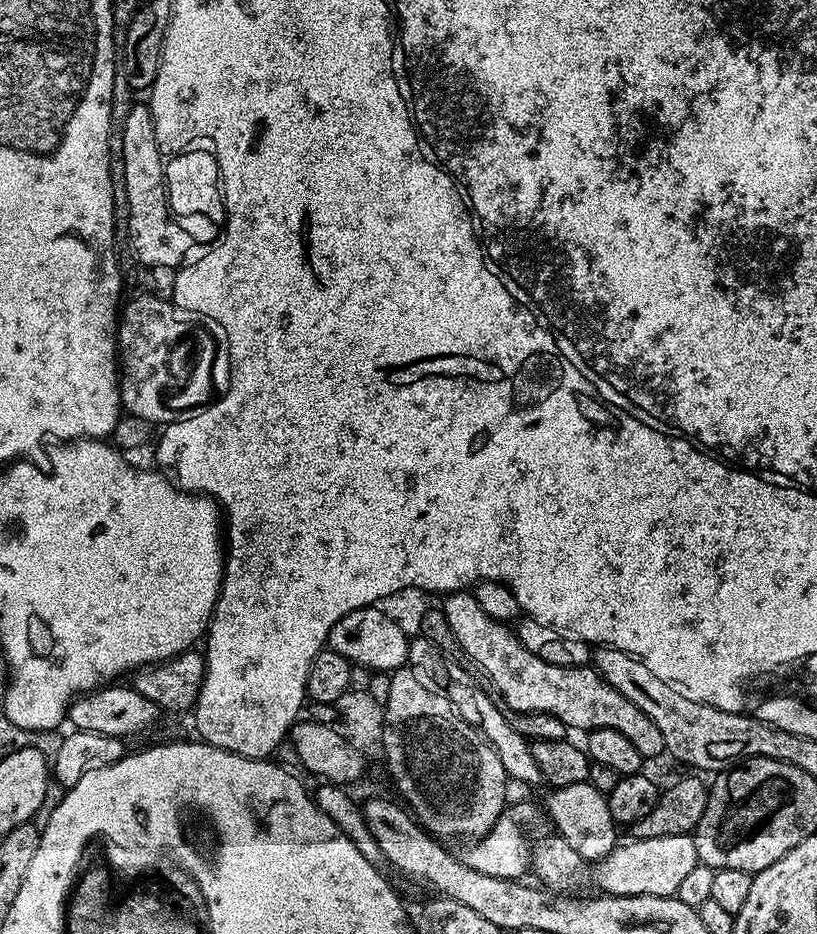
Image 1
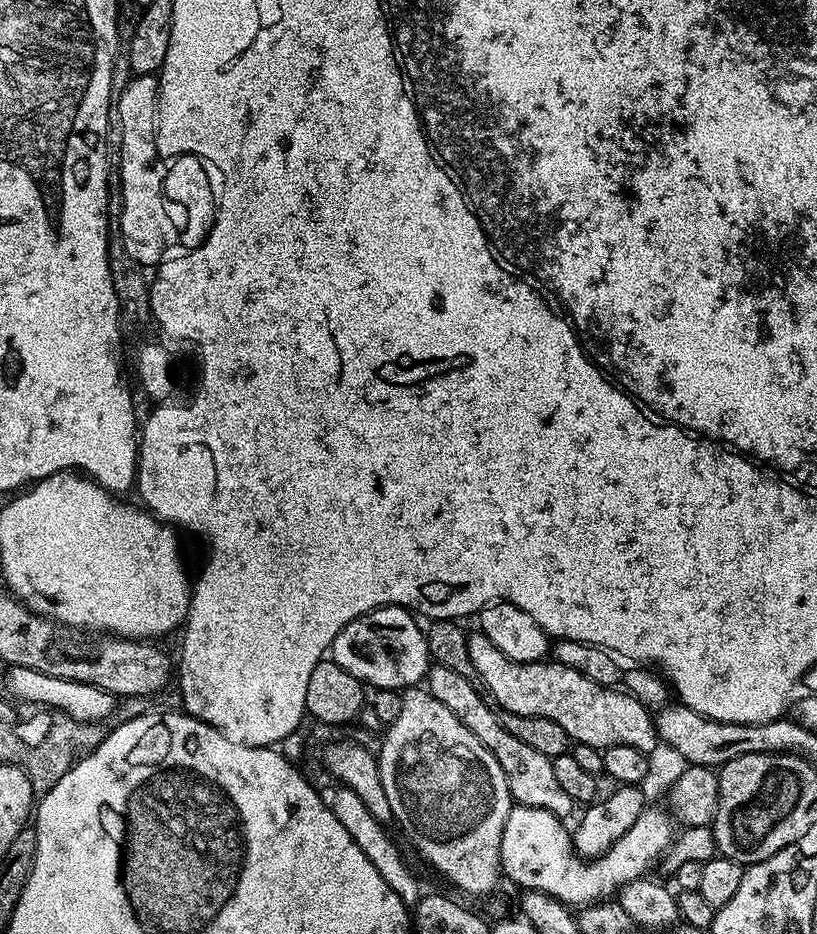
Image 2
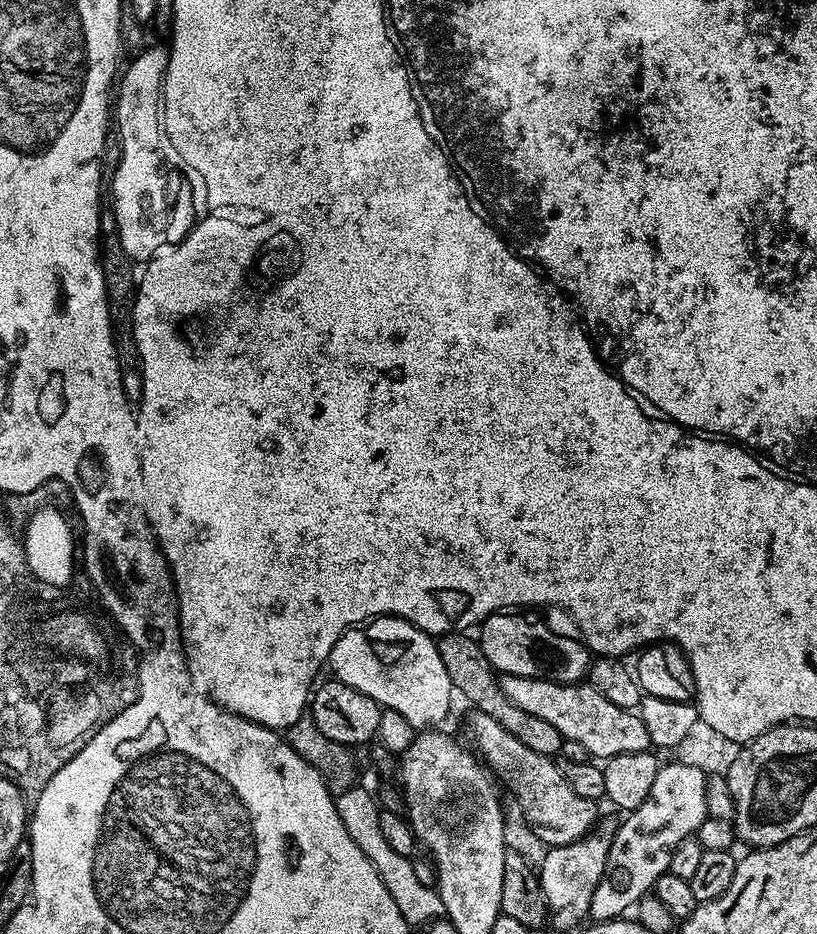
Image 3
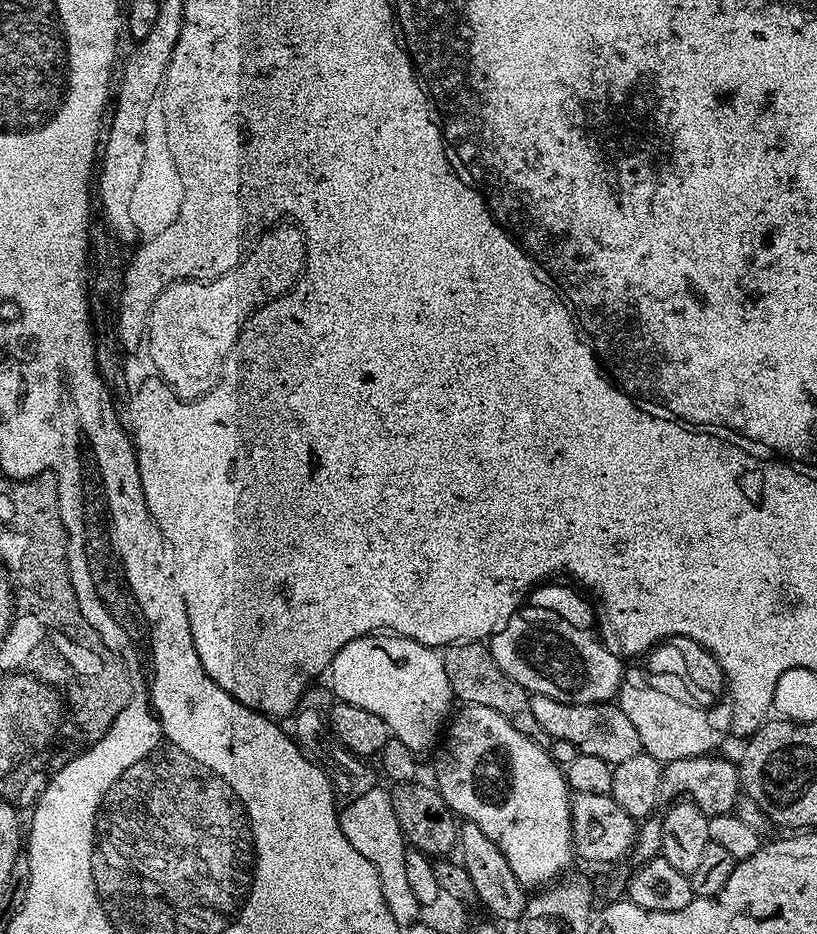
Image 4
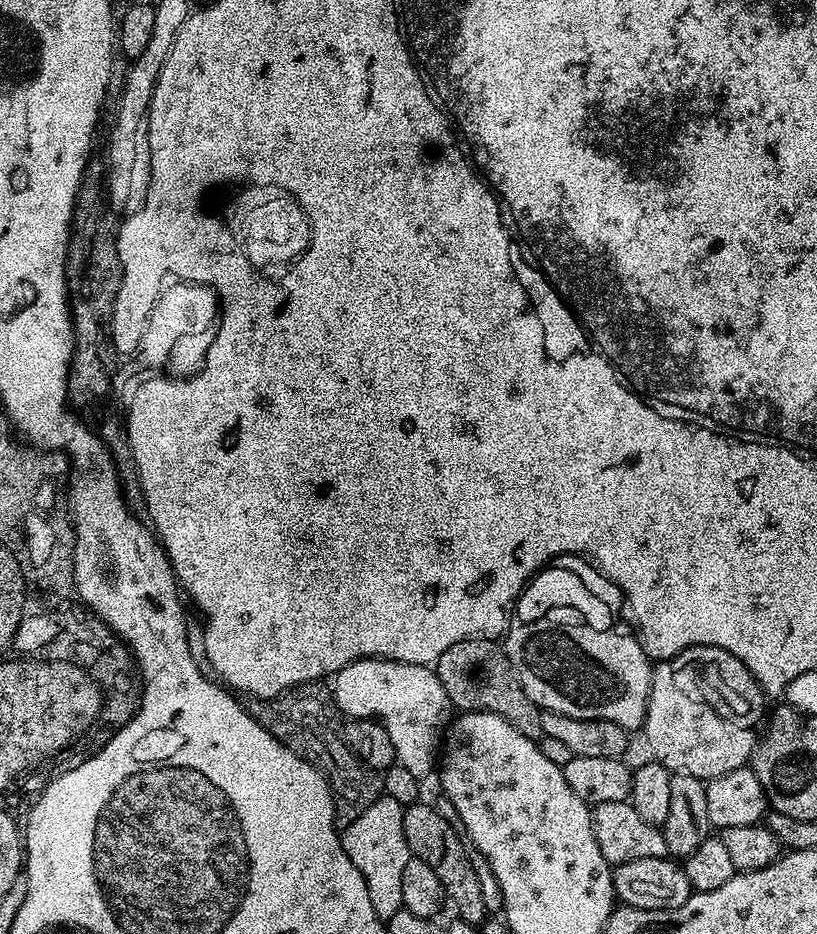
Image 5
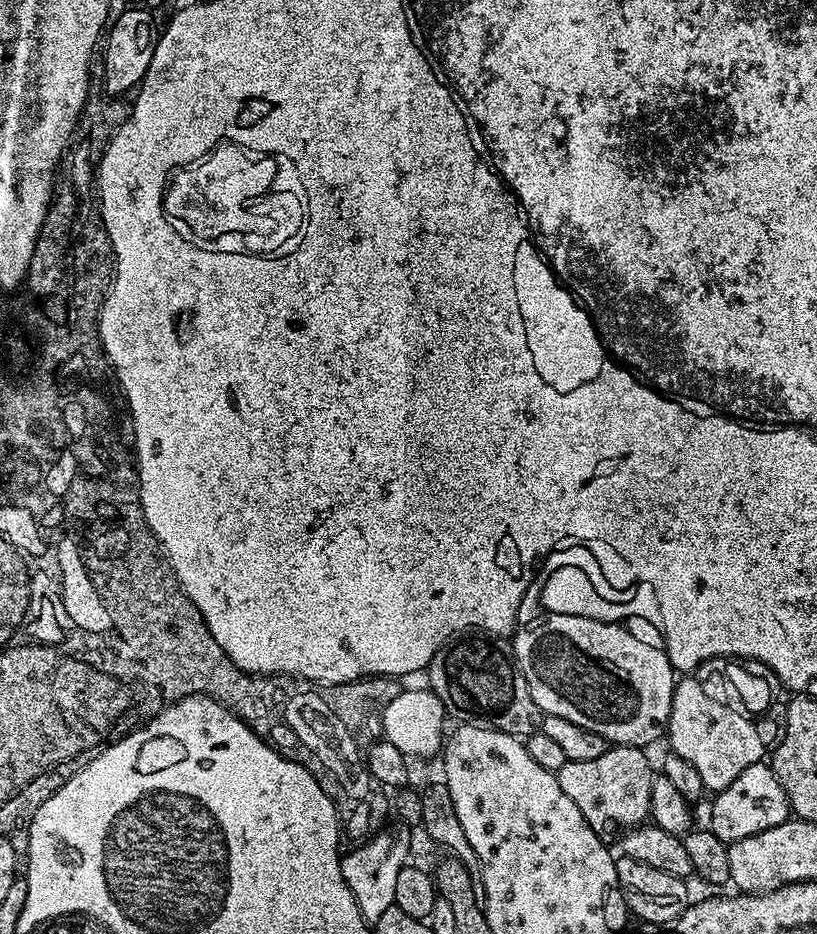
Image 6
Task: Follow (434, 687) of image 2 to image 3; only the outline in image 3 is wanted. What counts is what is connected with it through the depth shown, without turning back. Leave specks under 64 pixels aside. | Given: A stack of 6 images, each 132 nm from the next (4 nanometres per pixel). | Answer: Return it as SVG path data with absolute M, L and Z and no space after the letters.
M473 711L472 736L476 739L479 757L498 777L499 783L504 783L516 795L520 808L528 812L528 820L534 827L540 828L536 832L538 839L544 846L557 848L587 836L598 823L596 816L597 801L582 798L574 794L570 782L566 782L564 769L553 757L539 756L534 750L526 750L514 734L506 730L506 726L490 718L490 714Z

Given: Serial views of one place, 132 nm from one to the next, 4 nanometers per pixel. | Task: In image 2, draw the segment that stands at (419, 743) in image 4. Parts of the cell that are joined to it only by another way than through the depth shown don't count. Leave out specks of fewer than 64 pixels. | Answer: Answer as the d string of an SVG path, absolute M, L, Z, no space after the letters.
M388 605L376 608L364 616L359 616L354 622L348 623L339 631L338 637L332 643L330 649L331 659L338 662L344 670L350 670L361 683L372 688L388 688L404 690L419 685L426 677L432 659L428 653L427 635L418 626L415 615L407 608L396 605Z

